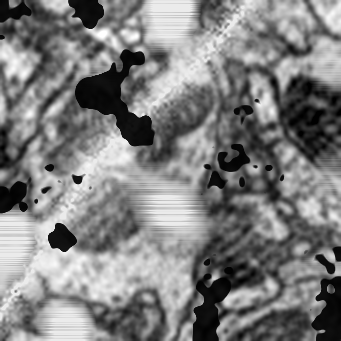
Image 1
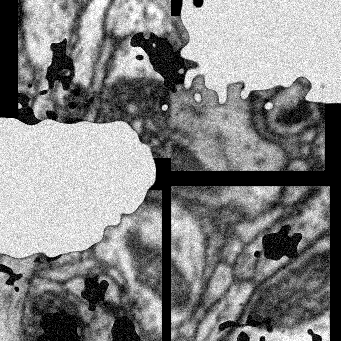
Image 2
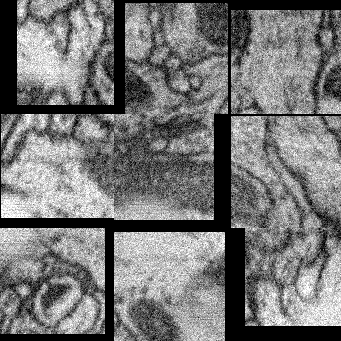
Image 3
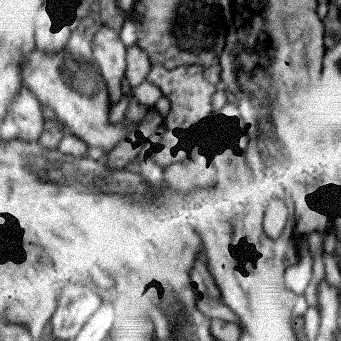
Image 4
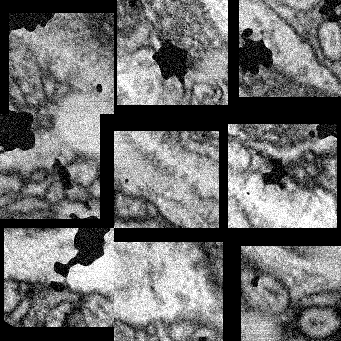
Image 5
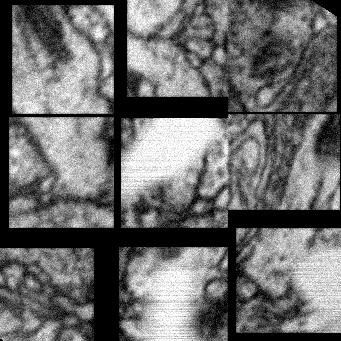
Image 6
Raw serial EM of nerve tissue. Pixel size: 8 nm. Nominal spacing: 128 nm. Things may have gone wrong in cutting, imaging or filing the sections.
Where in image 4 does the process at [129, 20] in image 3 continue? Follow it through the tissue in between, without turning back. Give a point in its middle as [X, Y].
[110, 52]

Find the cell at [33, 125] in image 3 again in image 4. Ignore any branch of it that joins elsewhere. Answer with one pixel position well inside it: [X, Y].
[25, 121]

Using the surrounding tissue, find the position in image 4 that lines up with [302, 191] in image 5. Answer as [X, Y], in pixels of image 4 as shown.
[296, 258]

